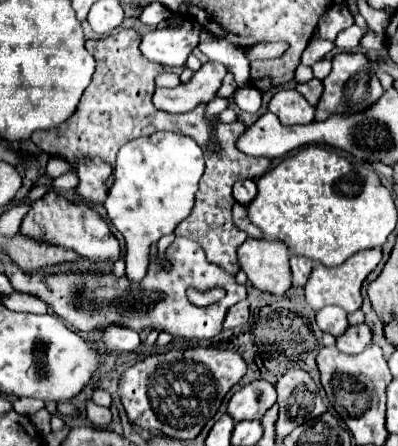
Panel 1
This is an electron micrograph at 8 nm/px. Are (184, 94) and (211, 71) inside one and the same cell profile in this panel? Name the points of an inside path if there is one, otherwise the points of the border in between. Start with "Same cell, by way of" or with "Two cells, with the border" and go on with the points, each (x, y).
Same cell, by way of (195, 86)

